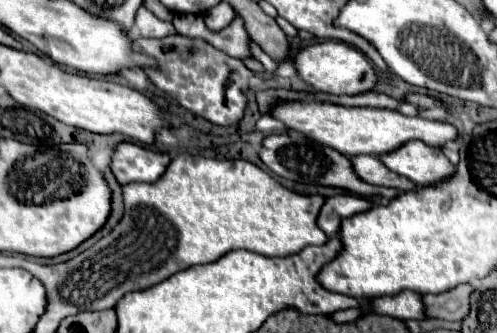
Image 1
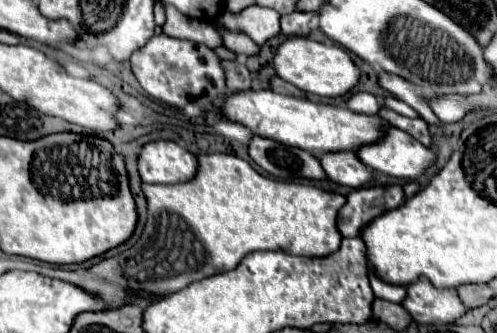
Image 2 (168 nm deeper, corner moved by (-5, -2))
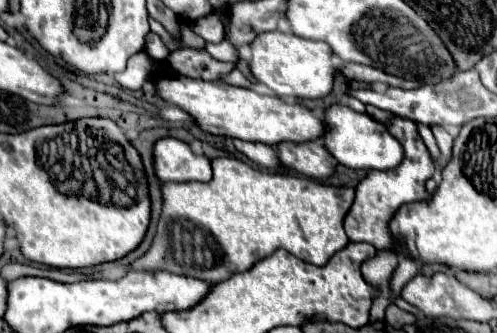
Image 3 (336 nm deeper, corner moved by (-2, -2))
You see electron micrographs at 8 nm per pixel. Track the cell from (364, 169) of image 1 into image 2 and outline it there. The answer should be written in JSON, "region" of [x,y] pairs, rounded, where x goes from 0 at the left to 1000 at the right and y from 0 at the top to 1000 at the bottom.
{"region":[[[706,450],[658,456],[658,462],[642,468],[642,486],[646,486],[658,535],[678,553],[726,565],[751,541],[746,511],[738,511],[738,498]]]}

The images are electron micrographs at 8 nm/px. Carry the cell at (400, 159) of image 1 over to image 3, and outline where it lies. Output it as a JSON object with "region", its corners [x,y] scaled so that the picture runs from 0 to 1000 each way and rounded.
{"region":[[[672,312],[656,330],[656,402],[652,432],[672,462],[672,474],[700,505],[732,505],[732,511],[789,511],[805,498],[813,480],[809,432],[773,384],[773,372],[757,366],[740,342],[720,342],[692,312]]]}

